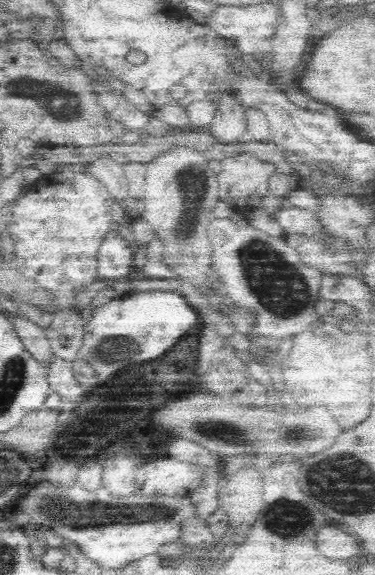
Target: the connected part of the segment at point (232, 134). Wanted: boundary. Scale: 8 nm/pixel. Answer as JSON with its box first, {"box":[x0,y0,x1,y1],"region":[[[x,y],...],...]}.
{"box":[207,98,247,145],"region":[[[232,98],[218,101],[218,110],[207,131],[220,145],[234,145],[241,143],[247,137],[245,109]]]}

